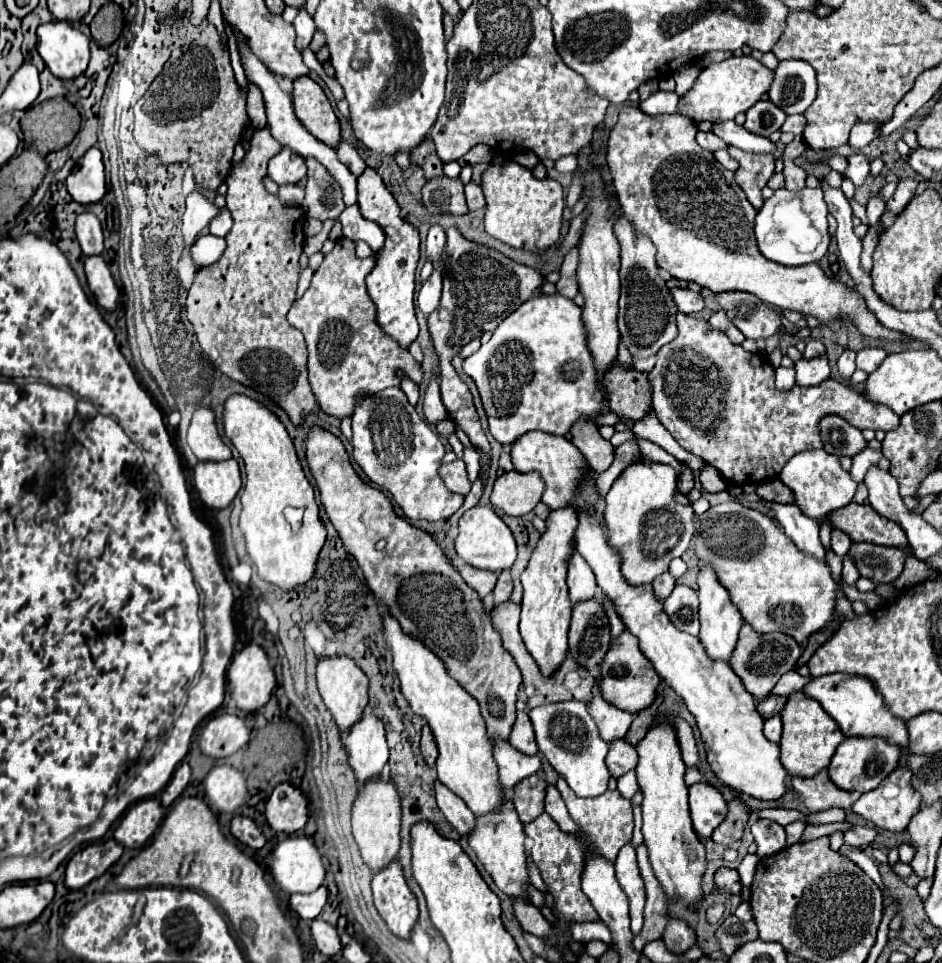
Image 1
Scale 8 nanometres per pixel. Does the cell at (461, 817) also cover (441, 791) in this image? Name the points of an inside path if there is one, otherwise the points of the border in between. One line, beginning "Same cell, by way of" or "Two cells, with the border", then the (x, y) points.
Same cell, by way of (455, 806)

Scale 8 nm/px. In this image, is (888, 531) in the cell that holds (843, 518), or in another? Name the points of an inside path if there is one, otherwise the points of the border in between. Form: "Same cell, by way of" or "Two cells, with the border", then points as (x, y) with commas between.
Same cell, by way of (868, 519)

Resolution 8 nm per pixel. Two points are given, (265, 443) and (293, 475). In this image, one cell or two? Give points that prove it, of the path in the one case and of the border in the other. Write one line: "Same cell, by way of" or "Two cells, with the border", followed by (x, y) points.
Same cell, by way of (283, 463)

